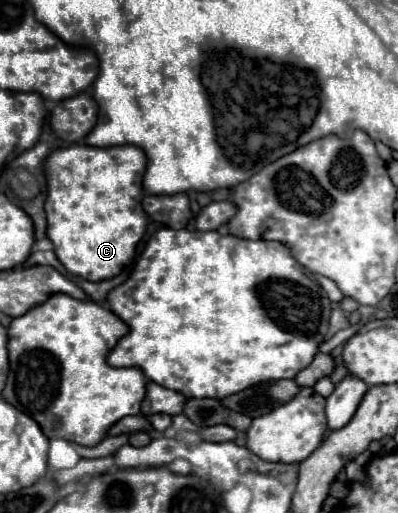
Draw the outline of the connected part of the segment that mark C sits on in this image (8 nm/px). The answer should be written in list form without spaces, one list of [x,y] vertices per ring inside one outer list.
[[[69,146],[57,148],[45,162],[47,174],[47,236],[53,240],[59,262],[85,280],[99,282],[117,276],[135,258],[137,244],[147,230],[147,214],[141,206],[143,200],[143,170],[147,168],[147,156],[137,146]]]

